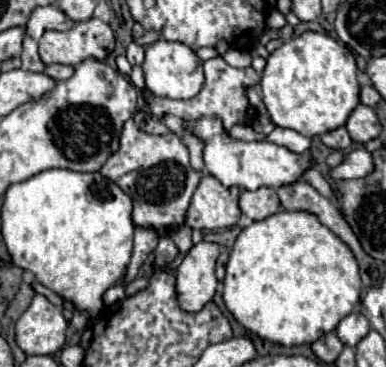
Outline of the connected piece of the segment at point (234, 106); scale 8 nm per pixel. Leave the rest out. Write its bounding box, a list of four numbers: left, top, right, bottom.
[145,57,261,131]

